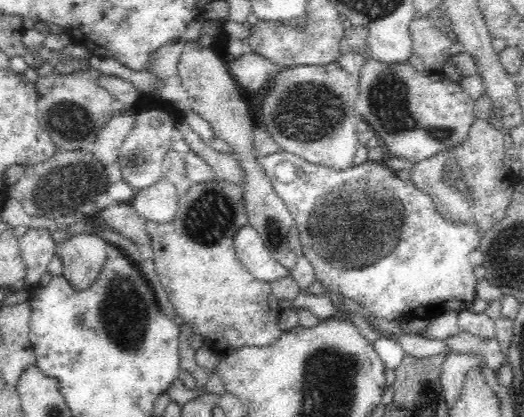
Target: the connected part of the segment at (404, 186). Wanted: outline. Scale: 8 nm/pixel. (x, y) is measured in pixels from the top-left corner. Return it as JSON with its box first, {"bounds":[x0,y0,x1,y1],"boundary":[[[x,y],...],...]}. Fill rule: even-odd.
{"bounds":[261,152,485,320],"boundary":[[[277,152],[273,156],[265,156],[261,160],[261,170],[265,172],[265,176],[271,180],[273,184],[273,190],[275,194],[287,204],[287,210],[289,214],[293,214],[293,222],[295,222],[295,228],[301,232],[301,244],[303,244],[303,252],[305,252],[305,258],[311,262],[313,270],[315,270],[315,280],[319,284],[323,284],[323,288],[327,292],[337,292],[341,294],[343,298],[349,298],[351,302],[357,302],[359,306],[371,310],[371,316],[375,318],[381,318],[381,320],[413,320],[413,318],[435,318],[443,312],[449,312],[449,310],[455,310],[455,312],[463,312],[463,310],[469,310],[471,304],[477,300],[477,278],[475,278],[475,270],[473,266],[469,266],[469,260],[467,256],[471,252],[475,252],[479,248],[479,244],[483,242],[485,236],[481,236],[481,230],[477,230],[477,226],[469,224],[465,226],[463,222],[449,222],[447,218],[441,218],[441,212],[435,212],[435,206],[433,202],[427,198],[427,194],[421,194],[421,190],[417,190],[417,186],[411,182],[411,180],[399,180],[397,178],[397,172],[391,172],[387,166],[383,166],[383,162],[365,162],[361,166],[351,166],[343,172],[337,172],[337,170],[331,170],[331,168],[317,168],[317,166],[307,166],[305,160],[301,160],[299,156],[295,154],[289,154],[289,152]],[[281,162],[293,162],[299,170],[301,170],[301,178],[297,178],[295,182],[291,184],[281,184],[277,178],[275,178],[275,166],[281,164]]]}

